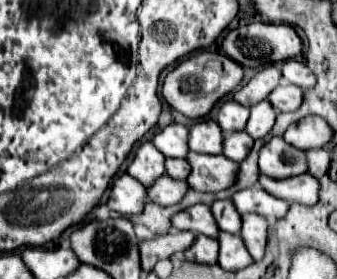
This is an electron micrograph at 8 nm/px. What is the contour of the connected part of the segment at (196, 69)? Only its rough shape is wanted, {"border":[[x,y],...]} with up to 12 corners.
{"border":[[217,52],[179,62],[163,98],[205,118],[241,84],[243,68]]}

